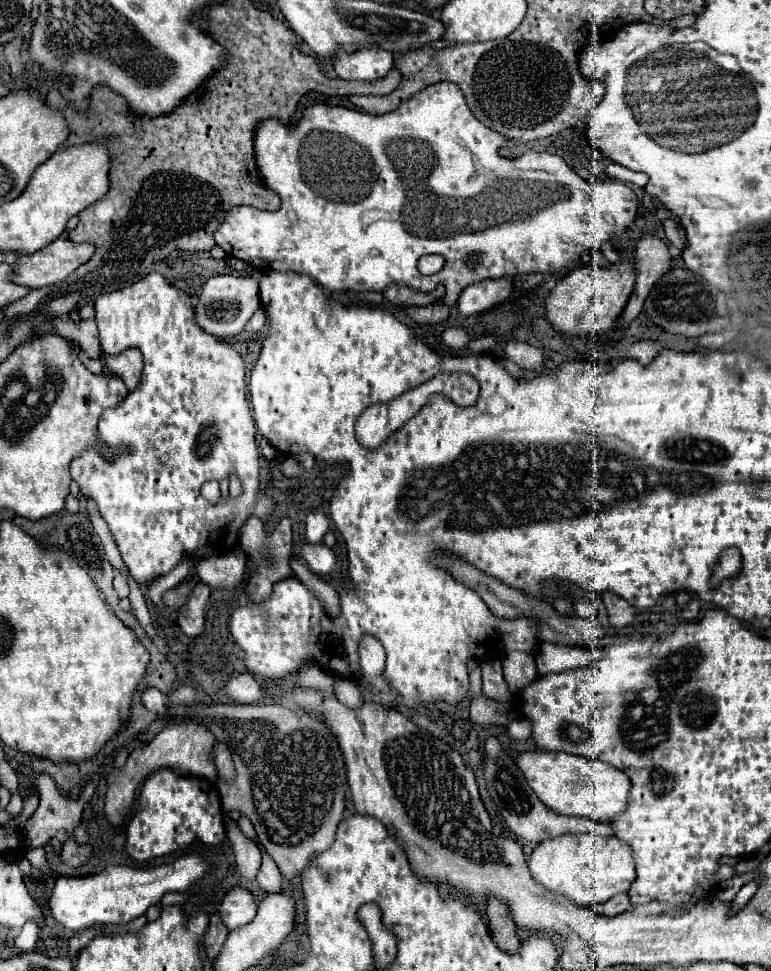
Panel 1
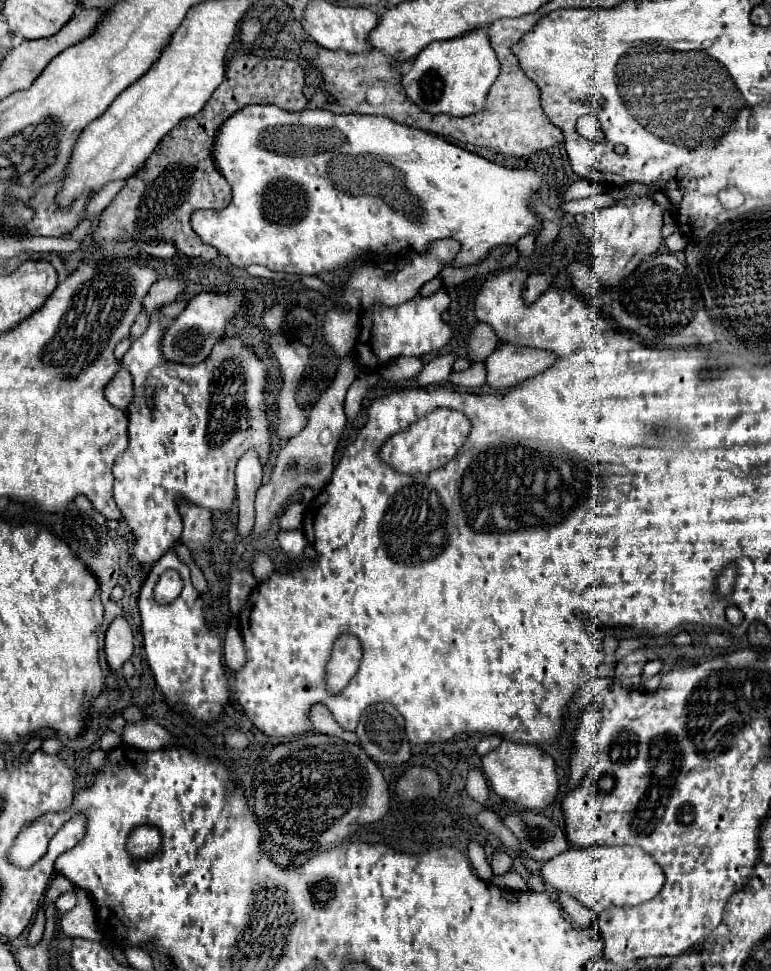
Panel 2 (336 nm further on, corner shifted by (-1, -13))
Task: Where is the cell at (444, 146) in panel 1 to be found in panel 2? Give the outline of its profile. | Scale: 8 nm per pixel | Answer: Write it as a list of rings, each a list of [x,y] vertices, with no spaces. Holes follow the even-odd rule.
[[[246,106],[238,110],[234,116],[230,116],[216,132],[214,148],[212,148],[212,158],[218,168],[218,172],[228,180],[232,188],[232,202],[220,210],[220,212],[206,212],[206,210],[196,210],[192,212],[192,228],[194,232],[206,242],[212,244],[220,254],[224,254],[232,264],[236,266],[250,266],[250,264],[262,264],[270,270],[278,272],[294,272],[294,274],[312,274],[318,276],[322,272],[332,272],[338,268],[348,266],[360,256],[368,256],[374,260],[384,260],[388,258],[388,248],[392,254],[392,244],[422,252],[426,250],[426,244],[430,240],[440,240],[440,238],[456,238],[462,242],[462,250],[458,258],[452,262],[452,266],[466,266],[466,264],[478,264],[490,248],[498,244],[516,244],[522,236],[526,236],[532,228],[542,228],[542,224],[536,220],[536,216],[530,212],[528,200],[534,190],[542,186],[544,176],[534,170],[510,170],[504,166],[498,166],[494,162],[488,162],[480,158],[478,154],[472,154],[468,150],[462,150],[454,144],[444,142],[438,136],[432,136],[424,130],[410,128],[406,124],[398,124],[390,118],[384,116],[360,116],[360,114],[334,114],[328,110],[302,110],[302,112],[286,112],[280,110],[278,106]]]

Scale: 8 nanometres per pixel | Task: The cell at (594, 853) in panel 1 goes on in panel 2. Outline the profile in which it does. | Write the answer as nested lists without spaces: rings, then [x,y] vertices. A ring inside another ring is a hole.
[[[638,846],[568,848],[554,856],[554,860],[544,862],[540,874],[546,884],[570,894],[596,916],[612,906],[636,906],[648,902],[664,886],[664,870]]]

